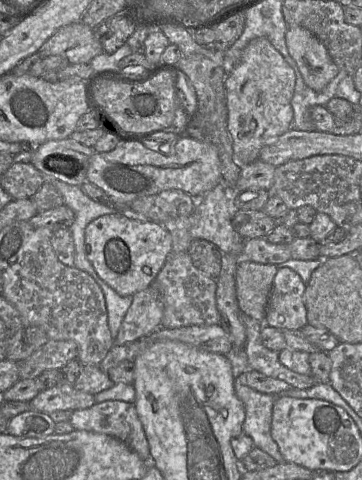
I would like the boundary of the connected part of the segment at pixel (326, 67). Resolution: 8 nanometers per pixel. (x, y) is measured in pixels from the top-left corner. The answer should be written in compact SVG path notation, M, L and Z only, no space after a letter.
M289 25L285 40L304 82L312 90L322 91L340 71L323 43L306 28Z

